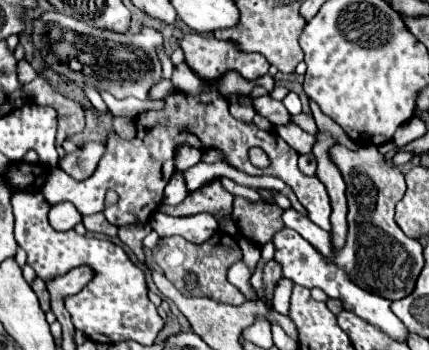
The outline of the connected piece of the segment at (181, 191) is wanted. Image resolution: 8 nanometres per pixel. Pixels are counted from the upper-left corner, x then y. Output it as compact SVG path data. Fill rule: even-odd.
M176 171L174 173L174 179L168 183L166 191L164 191L163 203L168 203L168 205L176 205L183 201L188 193L187 187L184 187L184 179L182 179L182 173Z

